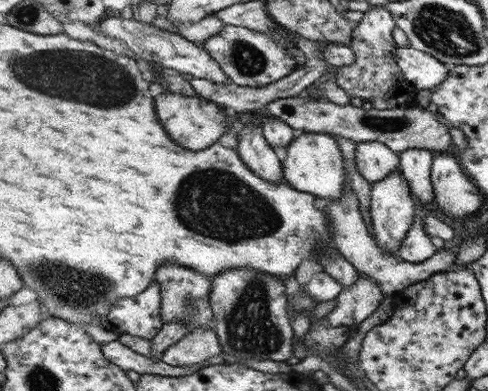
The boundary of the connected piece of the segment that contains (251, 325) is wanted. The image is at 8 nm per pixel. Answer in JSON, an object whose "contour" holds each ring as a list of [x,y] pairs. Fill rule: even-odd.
{"contour":[[[248,269],[224,271],[214,277],[209,293],[210,307],[213,309],[213,330],[221,343],[221,351],[254,361],[284,361],[295,355],[292,345],[294,333],[290,319],[286,315],[286,289],[272,275],[262,275]]]}

